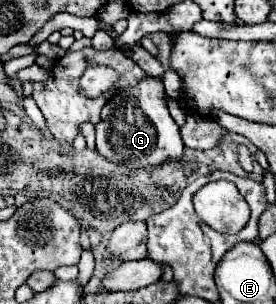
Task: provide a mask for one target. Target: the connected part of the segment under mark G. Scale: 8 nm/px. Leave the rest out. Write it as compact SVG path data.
M147 76L135 88L119 88L111 100L103 106L101 122L97 128L97 150L101 156L123 162L129 168L159 166L167 158L179 158L183 154L183 140L179 126L169 114L163 80Z

